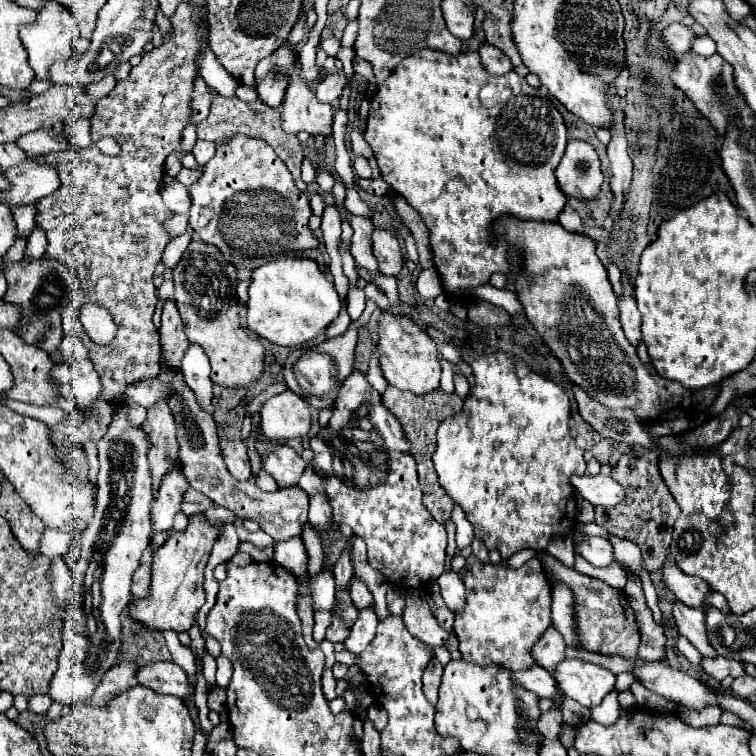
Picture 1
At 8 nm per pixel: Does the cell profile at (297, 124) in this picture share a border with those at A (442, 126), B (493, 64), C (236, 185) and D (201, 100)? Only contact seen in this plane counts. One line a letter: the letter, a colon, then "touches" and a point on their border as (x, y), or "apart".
A: apart
B: apart
C: apart
D: apart

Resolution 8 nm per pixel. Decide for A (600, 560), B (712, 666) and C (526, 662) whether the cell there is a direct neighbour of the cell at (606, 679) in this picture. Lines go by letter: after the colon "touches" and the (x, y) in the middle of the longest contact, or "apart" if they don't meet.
A: apart
B: apart
C: apart

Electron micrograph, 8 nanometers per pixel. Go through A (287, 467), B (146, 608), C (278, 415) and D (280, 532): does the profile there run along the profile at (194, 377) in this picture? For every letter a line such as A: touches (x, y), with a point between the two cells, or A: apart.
A: apart
B: apart
C: apart
D: touches (194, 393)

